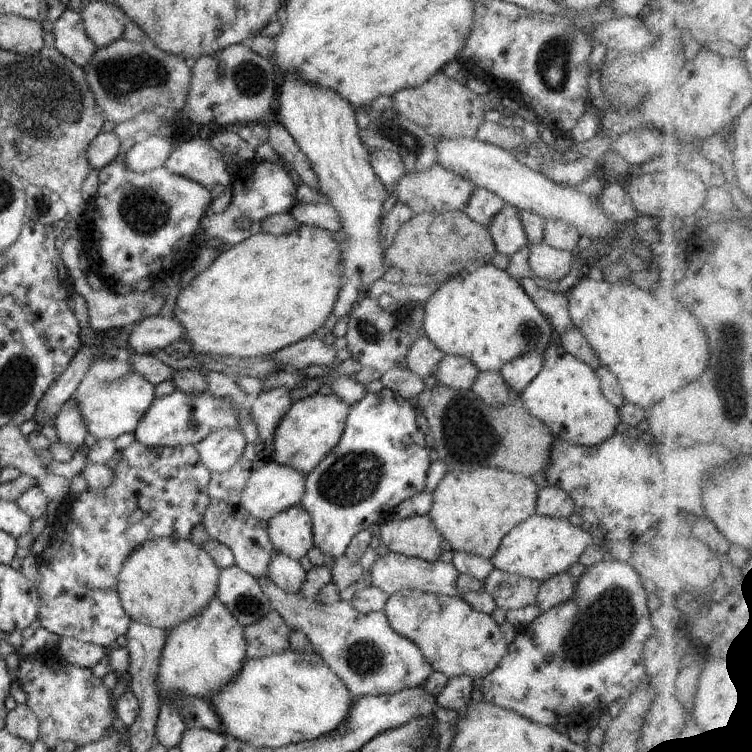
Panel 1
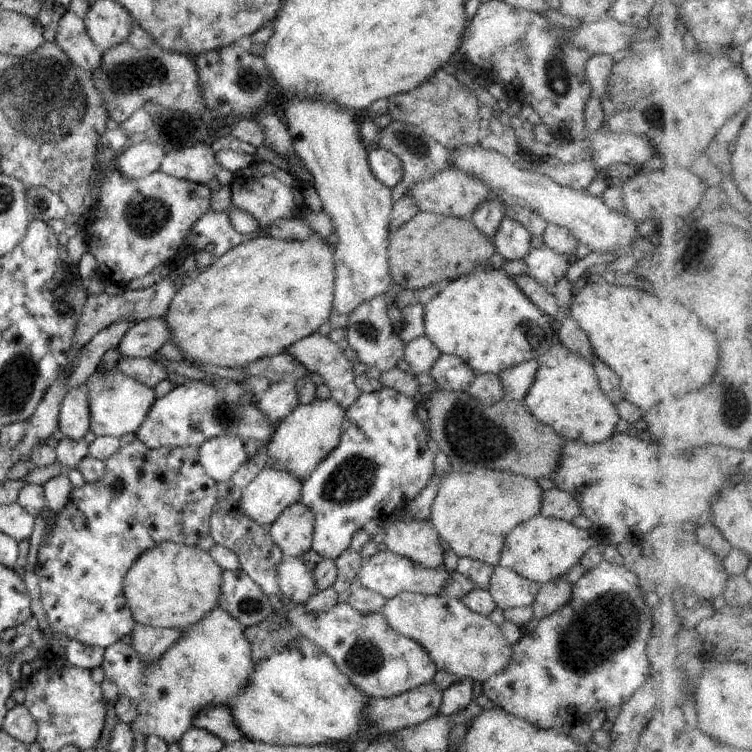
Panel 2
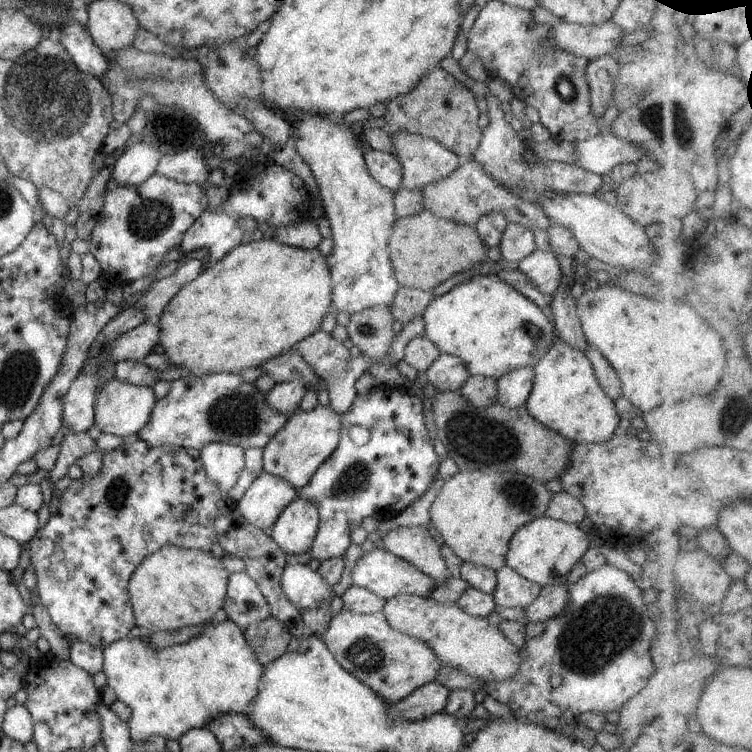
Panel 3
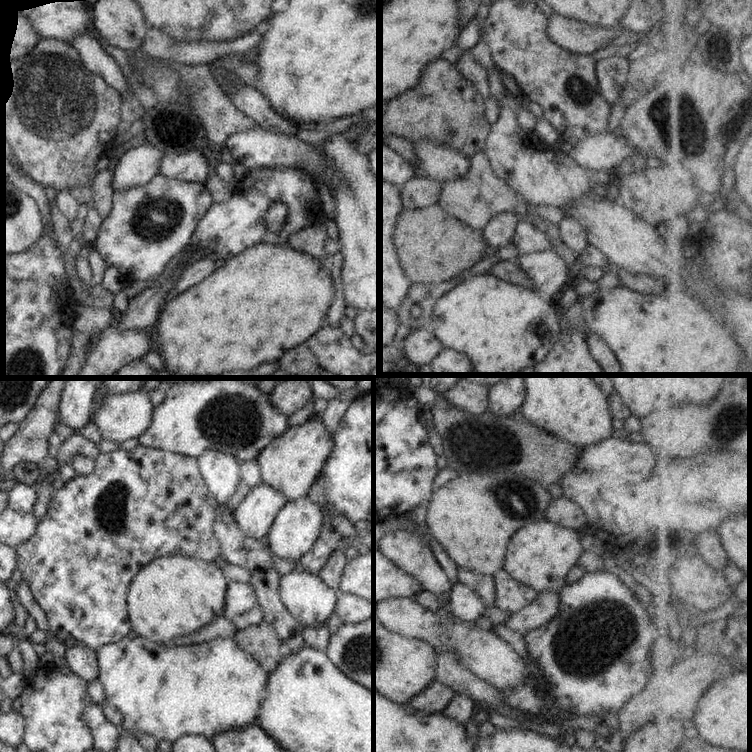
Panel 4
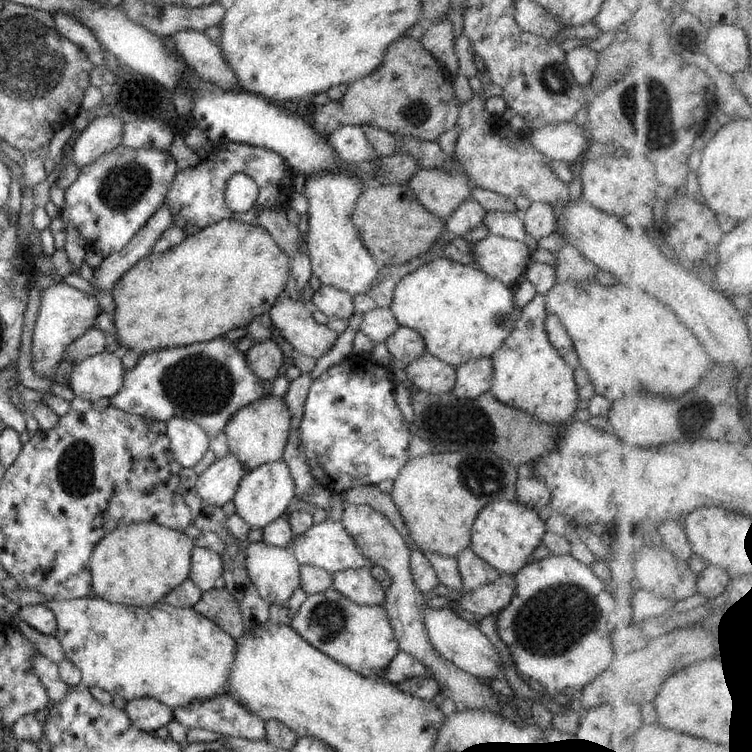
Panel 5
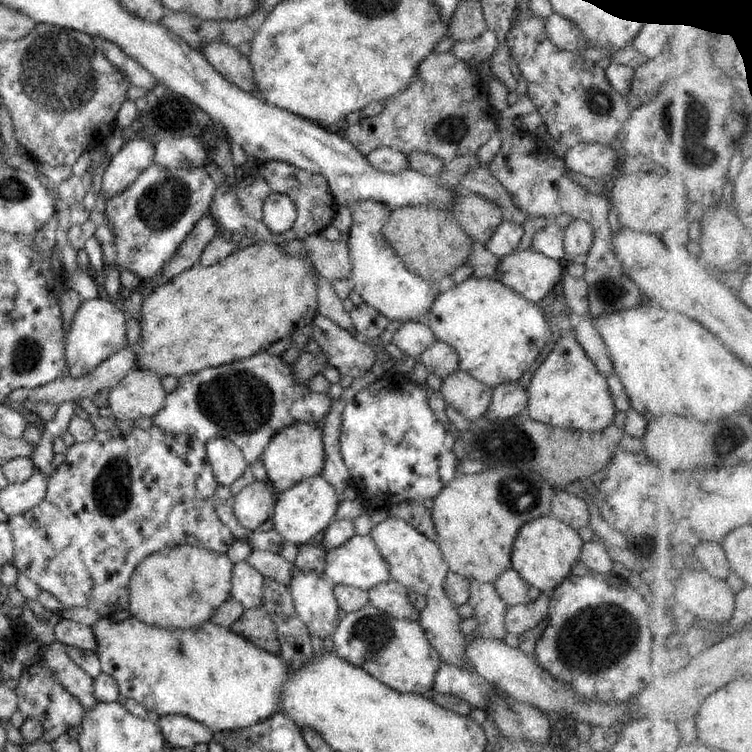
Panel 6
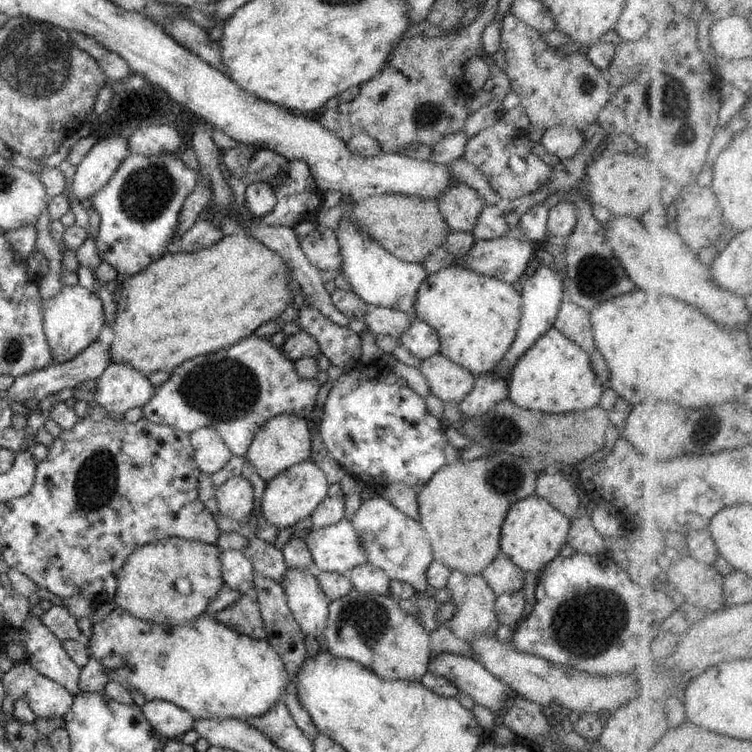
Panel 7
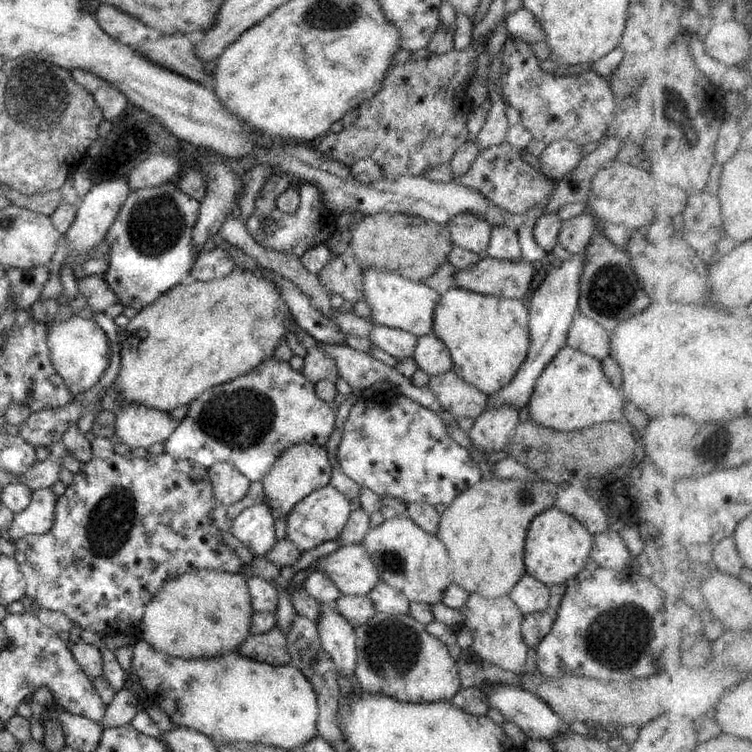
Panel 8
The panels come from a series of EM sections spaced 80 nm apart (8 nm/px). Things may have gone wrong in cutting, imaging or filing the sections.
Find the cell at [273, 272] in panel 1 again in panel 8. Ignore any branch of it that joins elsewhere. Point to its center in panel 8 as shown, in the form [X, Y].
[201, 334]

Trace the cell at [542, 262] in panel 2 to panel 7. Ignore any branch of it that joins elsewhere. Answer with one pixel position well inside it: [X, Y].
[506, 259]

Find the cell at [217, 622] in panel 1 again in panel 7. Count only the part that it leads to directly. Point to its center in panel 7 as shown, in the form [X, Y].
[208, 670]

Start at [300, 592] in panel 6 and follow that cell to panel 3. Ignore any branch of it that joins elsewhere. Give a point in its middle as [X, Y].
[305, 589]

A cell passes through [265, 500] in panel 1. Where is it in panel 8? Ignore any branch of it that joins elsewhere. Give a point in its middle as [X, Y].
[256, 528]

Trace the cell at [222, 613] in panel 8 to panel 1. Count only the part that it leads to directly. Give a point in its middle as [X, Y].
[164, 583]

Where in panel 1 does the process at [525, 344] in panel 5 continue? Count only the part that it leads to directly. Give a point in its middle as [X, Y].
[566, 396]

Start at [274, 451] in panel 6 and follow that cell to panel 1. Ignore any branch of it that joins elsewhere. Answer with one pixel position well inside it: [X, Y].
[312, 429]

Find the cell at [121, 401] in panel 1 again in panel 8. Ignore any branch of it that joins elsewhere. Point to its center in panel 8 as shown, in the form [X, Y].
[141, 427]

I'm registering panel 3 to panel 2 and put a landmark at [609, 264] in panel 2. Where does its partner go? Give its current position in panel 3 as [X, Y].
[609, 264]

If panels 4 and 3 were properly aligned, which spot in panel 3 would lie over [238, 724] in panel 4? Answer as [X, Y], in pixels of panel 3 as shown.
[243, 719]

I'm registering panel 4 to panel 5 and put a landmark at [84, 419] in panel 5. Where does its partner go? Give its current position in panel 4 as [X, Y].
[118, 461]

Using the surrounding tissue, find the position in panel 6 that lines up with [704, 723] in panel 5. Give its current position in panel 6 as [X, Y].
[741, 739]

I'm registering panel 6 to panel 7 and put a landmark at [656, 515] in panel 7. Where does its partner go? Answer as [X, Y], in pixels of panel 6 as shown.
[671, 535]

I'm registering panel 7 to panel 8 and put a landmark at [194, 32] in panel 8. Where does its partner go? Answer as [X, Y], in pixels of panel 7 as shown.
[195, 3]

